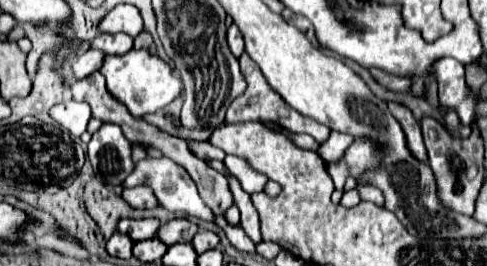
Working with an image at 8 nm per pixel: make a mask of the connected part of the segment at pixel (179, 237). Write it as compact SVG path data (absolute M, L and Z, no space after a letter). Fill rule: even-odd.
M174 218L168 224L160 226L156 236L166 246L172 246L172 244L178 244L178 242L190 242L196 232L198 232L198 226L192 224L190 220L186 220L186 218Z

